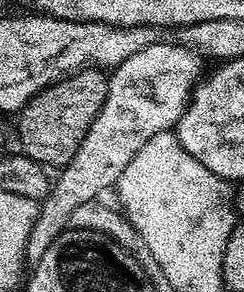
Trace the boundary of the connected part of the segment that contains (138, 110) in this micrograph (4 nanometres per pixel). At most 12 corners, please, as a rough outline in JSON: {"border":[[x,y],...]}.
{"border":[[149,44],[109,73],[28,234],[38,264],[76,206],[177,125],[203,57]]}

